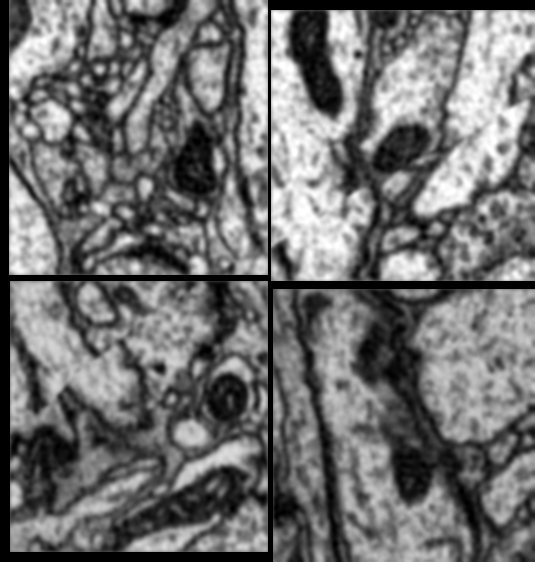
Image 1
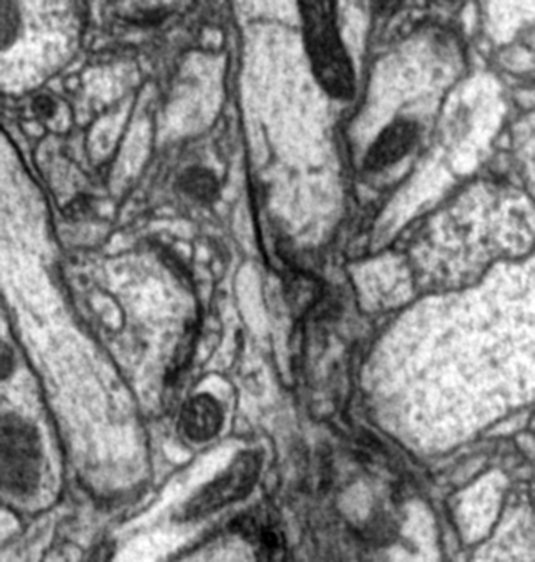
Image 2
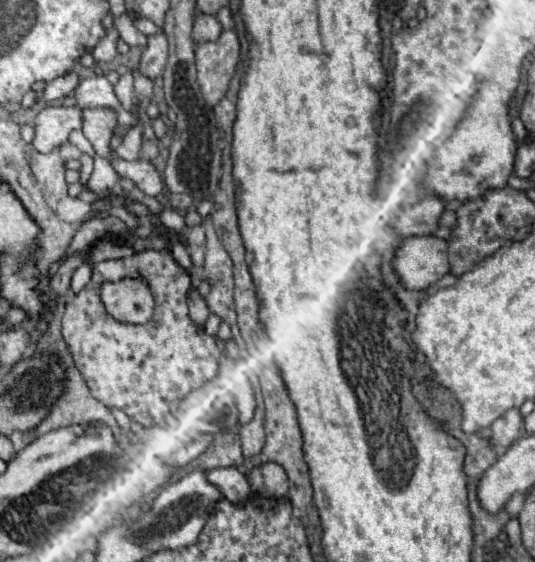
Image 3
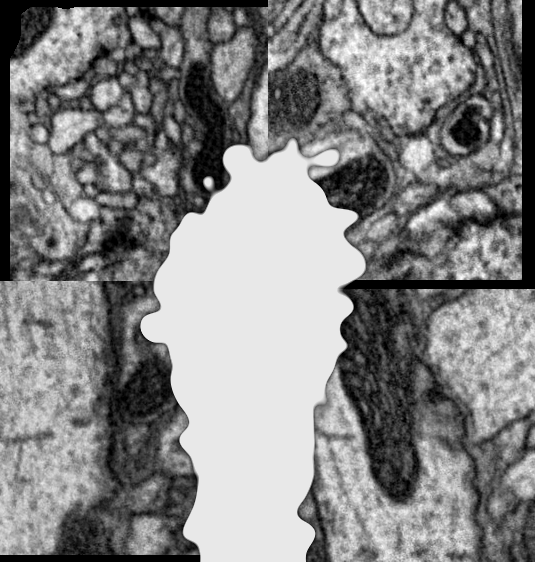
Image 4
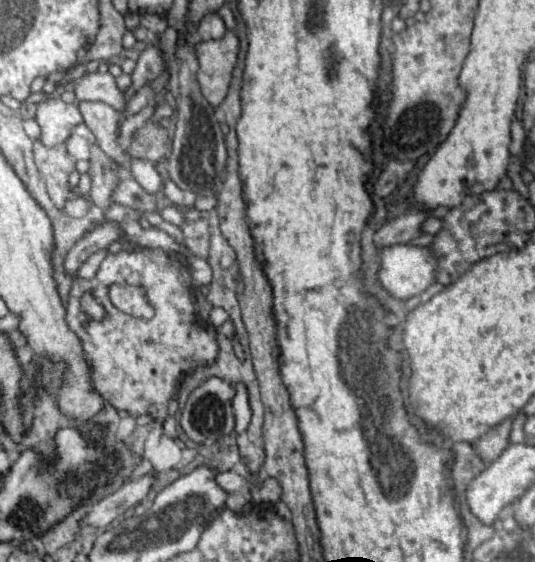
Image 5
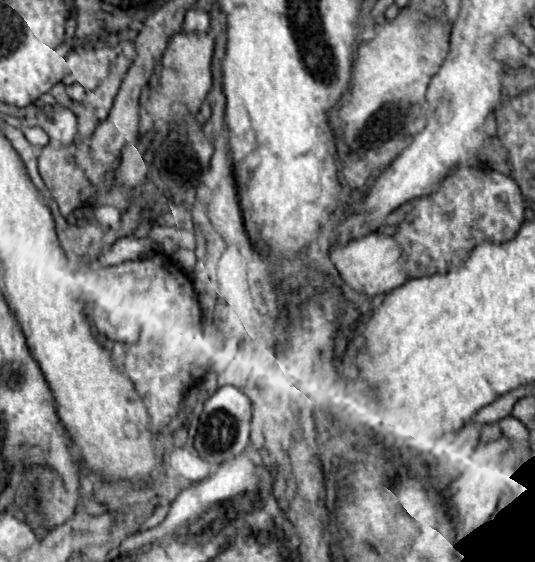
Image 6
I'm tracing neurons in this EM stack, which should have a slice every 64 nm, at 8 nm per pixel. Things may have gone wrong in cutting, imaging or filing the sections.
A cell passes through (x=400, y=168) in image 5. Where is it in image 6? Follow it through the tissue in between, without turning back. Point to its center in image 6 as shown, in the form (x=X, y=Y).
(x=356, y=173)

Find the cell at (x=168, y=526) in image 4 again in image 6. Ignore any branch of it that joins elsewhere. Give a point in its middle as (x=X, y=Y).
(x=373, y=264)

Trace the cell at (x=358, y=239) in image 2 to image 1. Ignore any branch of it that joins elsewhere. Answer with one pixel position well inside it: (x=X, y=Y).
(x=405, y=235)

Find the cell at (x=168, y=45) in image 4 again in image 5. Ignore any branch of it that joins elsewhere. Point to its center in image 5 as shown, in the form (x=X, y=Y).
(x=151, y=63)

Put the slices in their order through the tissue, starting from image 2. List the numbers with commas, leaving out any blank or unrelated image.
2, 6, 1, 5, 3, 4

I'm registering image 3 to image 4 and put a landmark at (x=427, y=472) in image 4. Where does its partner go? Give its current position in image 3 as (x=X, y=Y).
(x=423, y=459)

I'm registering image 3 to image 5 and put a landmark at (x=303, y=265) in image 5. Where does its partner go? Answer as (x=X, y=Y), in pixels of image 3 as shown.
(x=300, y=271)

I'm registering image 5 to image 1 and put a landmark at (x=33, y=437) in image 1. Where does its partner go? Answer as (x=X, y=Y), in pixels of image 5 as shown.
(x=12, y=455)

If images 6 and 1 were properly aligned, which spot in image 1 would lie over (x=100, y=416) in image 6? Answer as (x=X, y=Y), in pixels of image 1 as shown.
(x=106, y=384)

